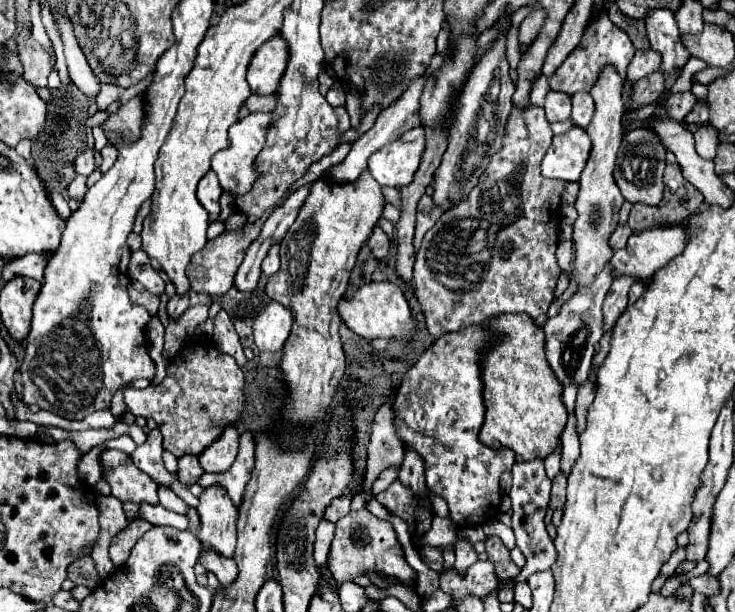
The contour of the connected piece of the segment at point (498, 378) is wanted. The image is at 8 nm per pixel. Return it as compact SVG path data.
M527 313L493 317L487 321L485 329L497 341L493 341L481 357L483 401L487 411L479 439L493 449L513 449L517 461L529 461L533 457L545 459L555 449L567 423L567 411L561 401L563 389L557 385L557 379L545 361L545 335Z

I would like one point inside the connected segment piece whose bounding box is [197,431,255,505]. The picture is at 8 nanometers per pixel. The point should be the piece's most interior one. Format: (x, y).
(234, 480)

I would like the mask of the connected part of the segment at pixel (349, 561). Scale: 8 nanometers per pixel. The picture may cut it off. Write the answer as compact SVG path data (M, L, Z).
M367 507L359 511L351 511L341 521L337 521L337 531L335 531L335 539L327 557L327 565L337 583L355 581L357 577L365 573L395 575L401 583L409 587L415 587L417 583L417 571L407 565L393 525L389 521L377 519Z

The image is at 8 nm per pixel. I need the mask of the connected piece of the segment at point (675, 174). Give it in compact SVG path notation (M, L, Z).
M667 151L667 169L665 169L665 197L661 205L655 207L655 211L639 211L637 205L633 205L629 215L629 227L633 233L641 233L645 229L653 227L665 227L665 225L679 225L689 215L697 213L697 209L703 203L701 191L685 181L681 167L677 165L671 151Z

